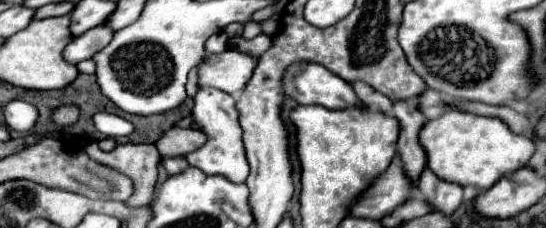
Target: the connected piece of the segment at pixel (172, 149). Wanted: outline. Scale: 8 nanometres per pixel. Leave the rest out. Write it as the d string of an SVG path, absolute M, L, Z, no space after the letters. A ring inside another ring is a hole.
M175 125L162 136L163 154L168 157L185 155L204 145L205 141L207 141L207 137L201 131L192 128L180 128Z

